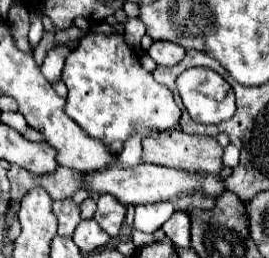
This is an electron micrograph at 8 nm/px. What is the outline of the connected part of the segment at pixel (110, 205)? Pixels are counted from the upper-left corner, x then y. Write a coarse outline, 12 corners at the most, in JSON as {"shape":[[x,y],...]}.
{"shape":[[111,195],[97,199],[95,221],[107,235],[119,235],[127,207]]}

